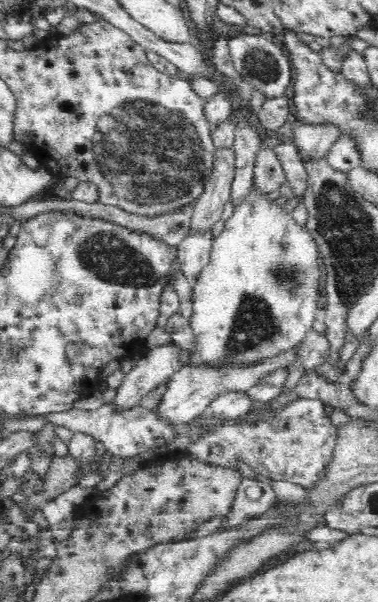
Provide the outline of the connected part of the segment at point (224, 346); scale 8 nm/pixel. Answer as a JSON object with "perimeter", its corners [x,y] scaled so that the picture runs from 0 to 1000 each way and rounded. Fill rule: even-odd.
{"perimeter":[[[672,301],[656,321],[630,327],[614,359],[595,367],[582,390],[563,397],[556,435],[511,468],[505,540],[524,583],[513,600],[556,606],[672,603],[778,576],[831,547],[831,533],[847,523],[847,497],[860,492],[860,452],[844,410],[812,375],[788,374],[772,350],[730,337],[730,324],[696,317]]]}

